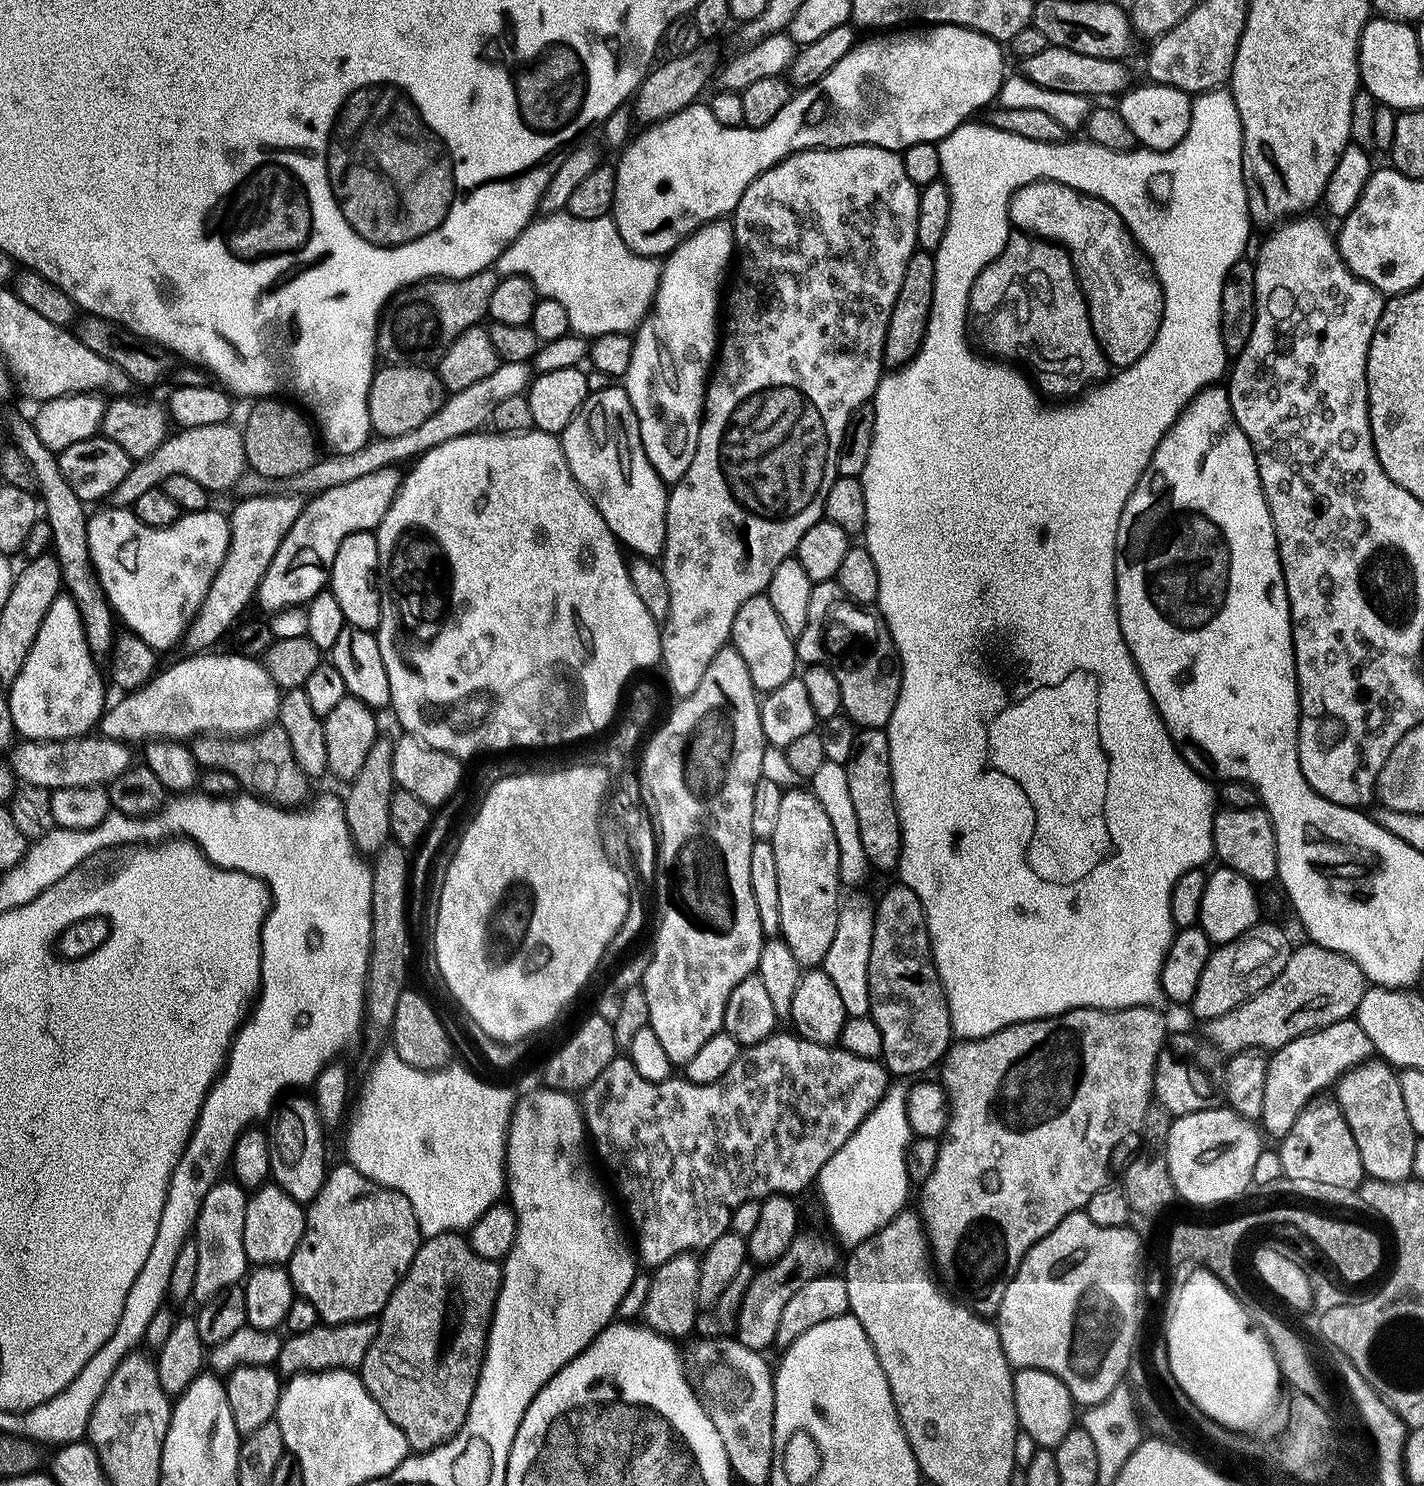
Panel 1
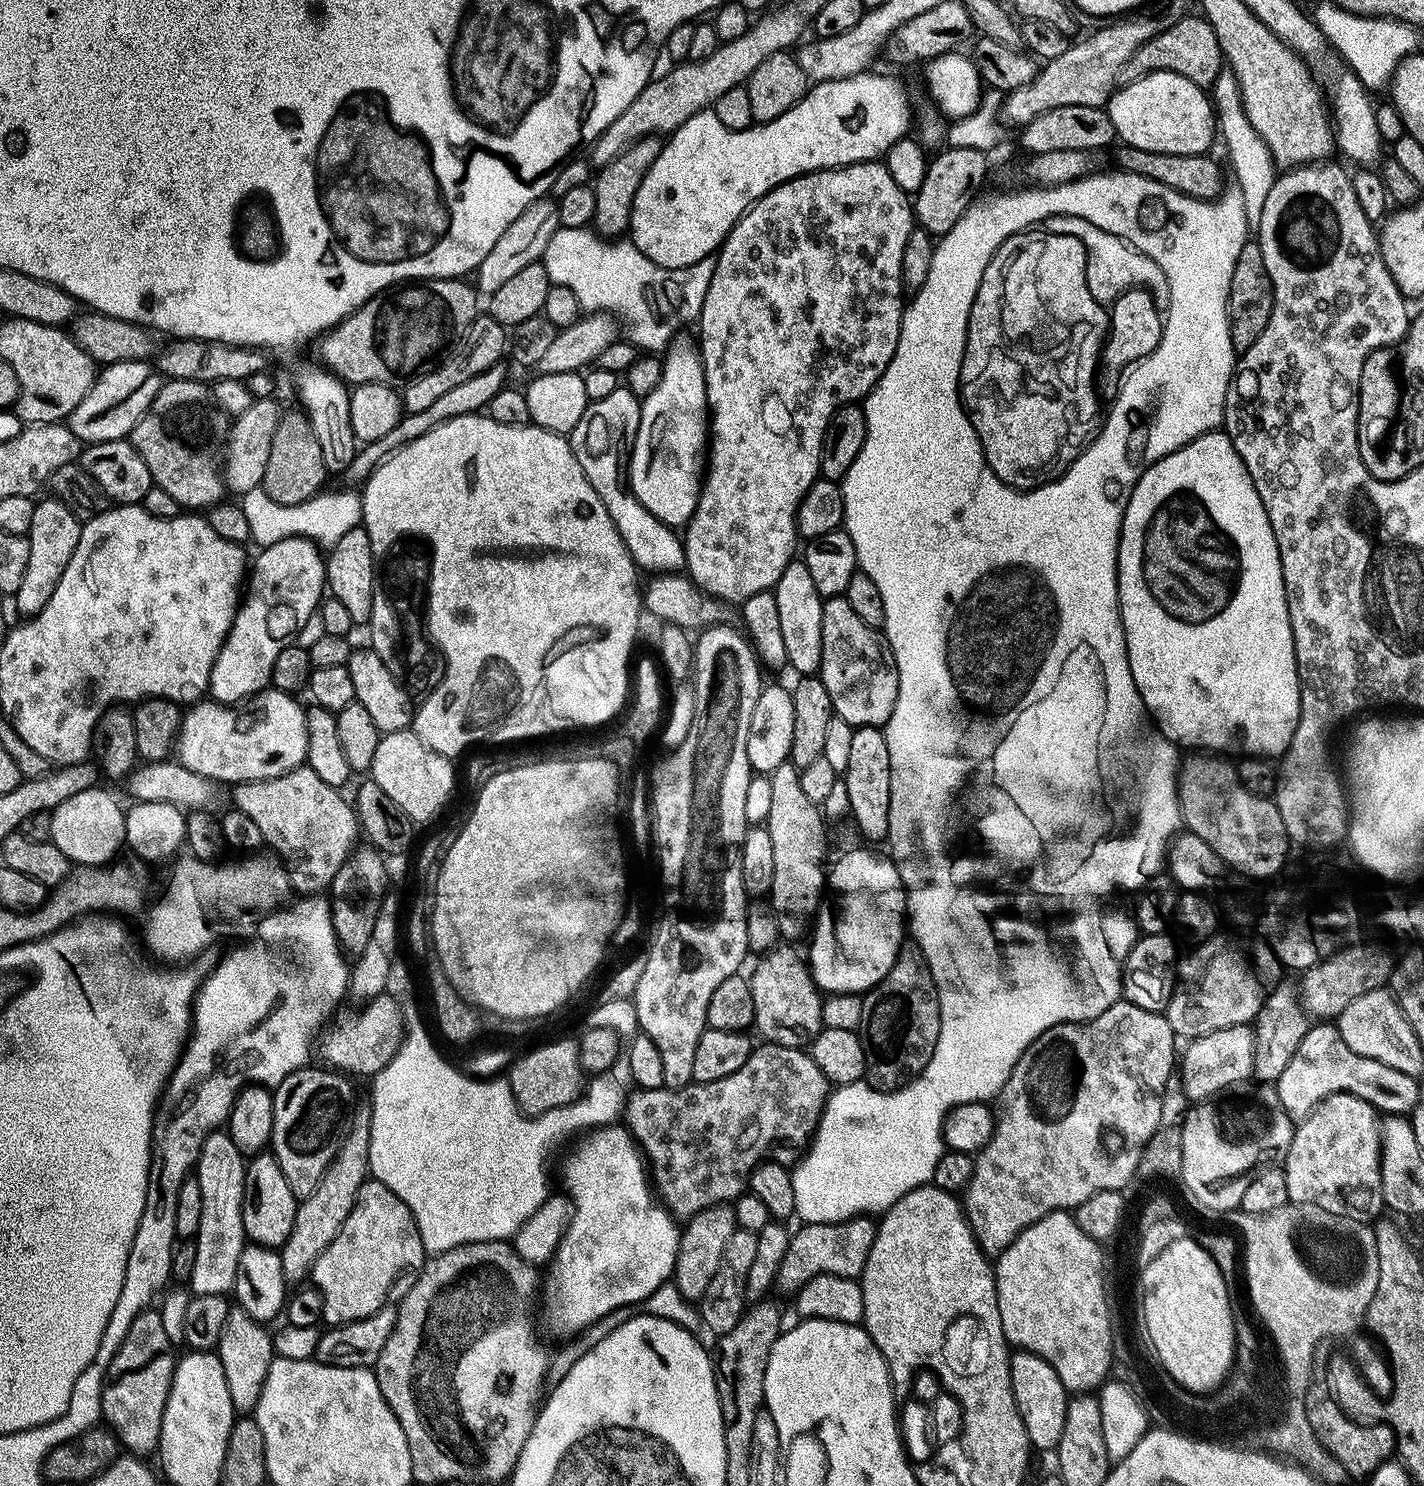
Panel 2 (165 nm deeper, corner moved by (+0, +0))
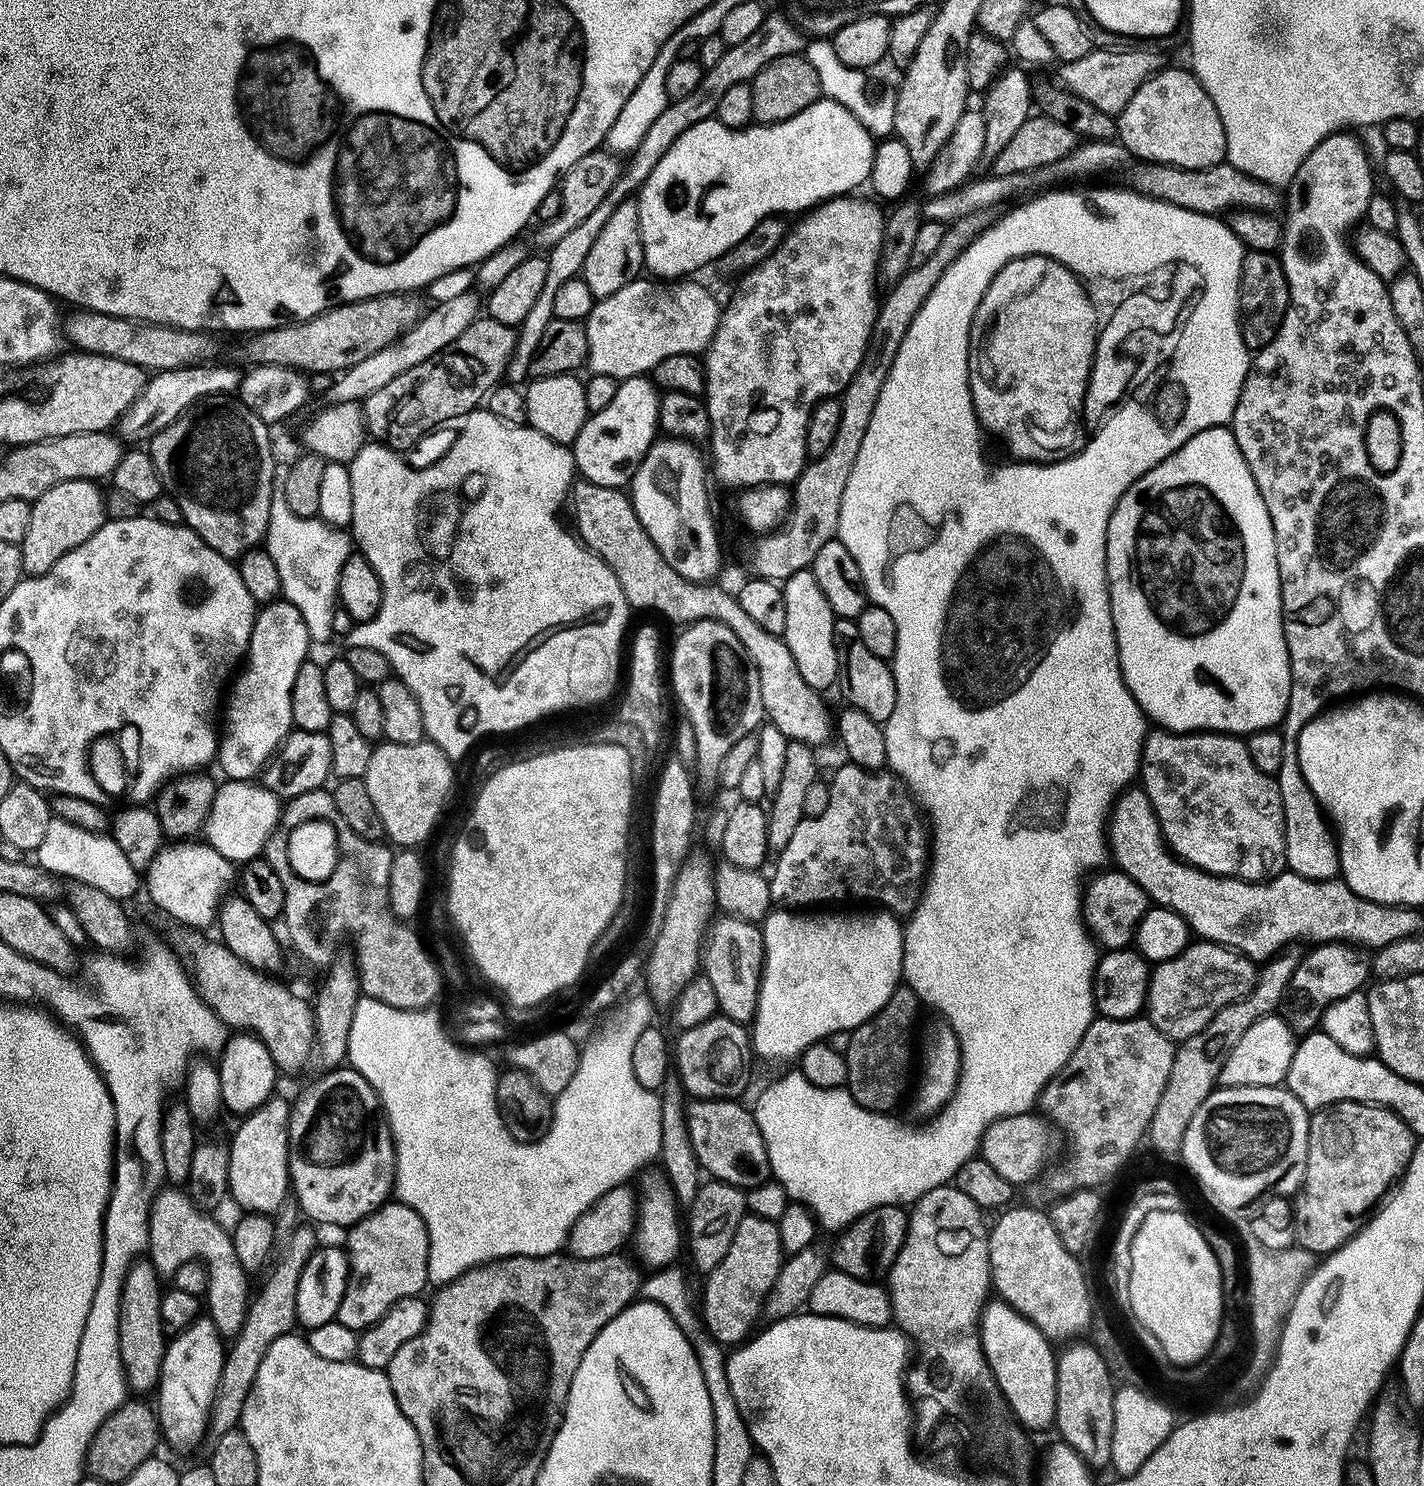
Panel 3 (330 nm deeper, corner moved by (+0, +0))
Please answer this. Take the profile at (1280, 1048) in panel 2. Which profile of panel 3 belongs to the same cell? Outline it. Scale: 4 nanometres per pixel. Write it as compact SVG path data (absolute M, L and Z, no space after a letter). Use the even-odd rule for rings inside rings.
M1318 944L1308 951L1312 952L1303 953L1294 978L1290 978L1286 997L1286 1019L1297 1034L1313 1031L1323 1021L1324 1012L1330 1005L1361 991L1369 983L1370 977L1369 953L1357 945Z

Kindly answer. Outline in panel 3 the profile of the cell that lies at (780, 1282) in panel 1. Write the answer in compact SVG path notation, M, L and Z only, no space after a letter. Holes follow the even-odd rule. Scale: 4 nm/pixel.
M883 1204L877 1208L872 1208L866 1215L860 1216L852 1221L847 1228L839 1233L836 1245L830 1248L830 1264L833 1269L842 1274L850 1274L850 1278L859 1280L879 1281L887 1277L888 1272L894 1266L898 1258L898 1252L902 1250L902 1242L906 1238L908 1229L908 1212L899 1204Z

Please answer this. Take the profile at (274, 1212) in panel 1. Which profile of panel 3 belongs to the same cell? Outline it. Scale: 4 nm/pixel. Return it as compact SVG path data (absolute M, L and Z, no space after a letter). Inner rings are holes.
M280 1094L273 1095L271 1100L239 1121L236 1133L232 1136L232 1145L226 1148L228 1160L228 1193L230 1200L245 1213L257 1216L272 1216L280 1211L290 1196L290 1181L288 1178L288 1114L289 1101L284 1101Z

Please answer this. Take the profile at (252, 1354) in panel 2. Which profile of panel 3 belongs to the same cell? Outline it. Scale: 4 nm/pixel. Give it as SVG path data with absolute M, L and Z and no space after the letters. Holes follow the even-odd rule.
M161 1187L152 1200L152 1209L148 1215L146 1256L162 1278L175 1277L185 1266L199 1262L203 1271L208 1274L207 1315L214 1322L221 1337L234 1338L246 1322L250 1303L250 1276L245 1272L242 1262L238 1262L238 1254L234 1254L234 1242L229 1229L223 1228L216 1218L215 1215L198 1210L187 1191L179 1187Z

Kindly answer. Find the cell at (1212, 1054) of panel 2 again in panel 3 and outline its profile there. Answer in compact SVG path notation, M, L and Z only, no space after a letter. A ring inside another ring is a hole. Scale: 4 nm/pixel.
M1273 1014L1258 1018L1258 1022L1254 1022L1254 1026L1250 1026L1250 1030L1242 1034L1242 1038L1238 1038L1238 1046L1230 1050L1220 1071L1219 1087L1283 1085L1288 1079L1290 1062L1294 1058L1297 1043L1297 1033L1292 1031L1283 1015Z

